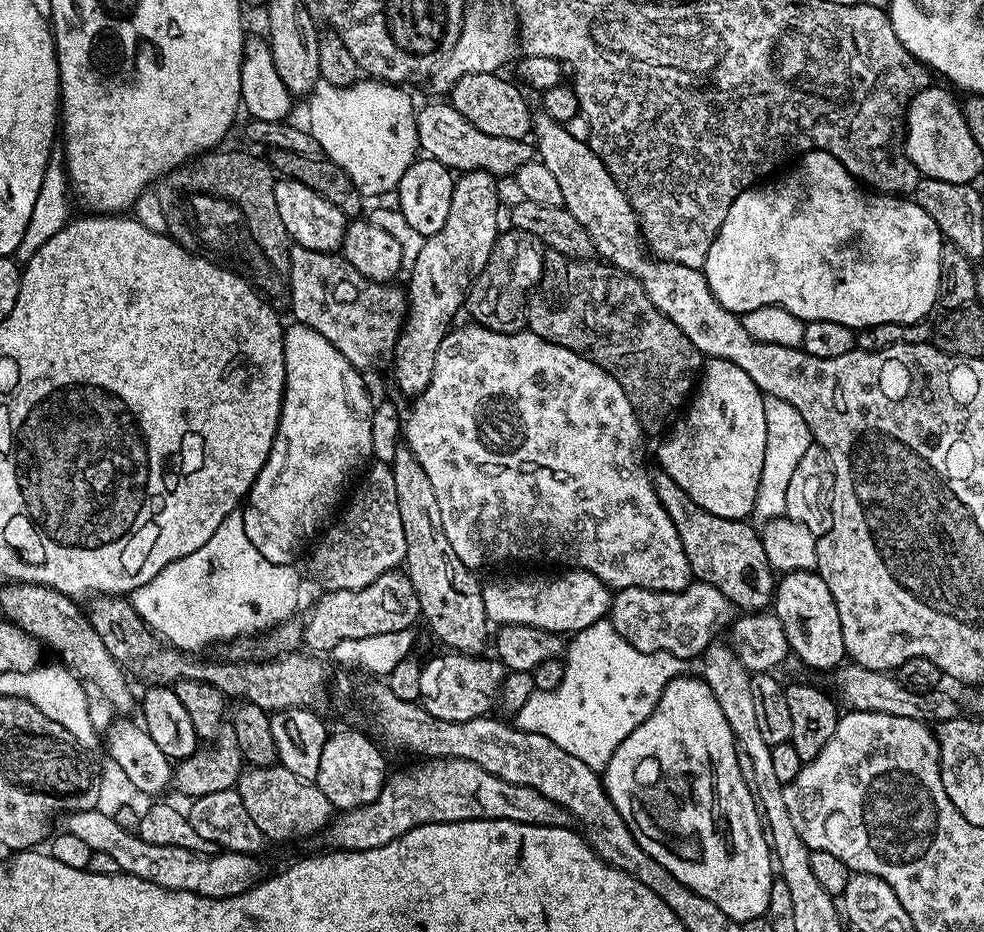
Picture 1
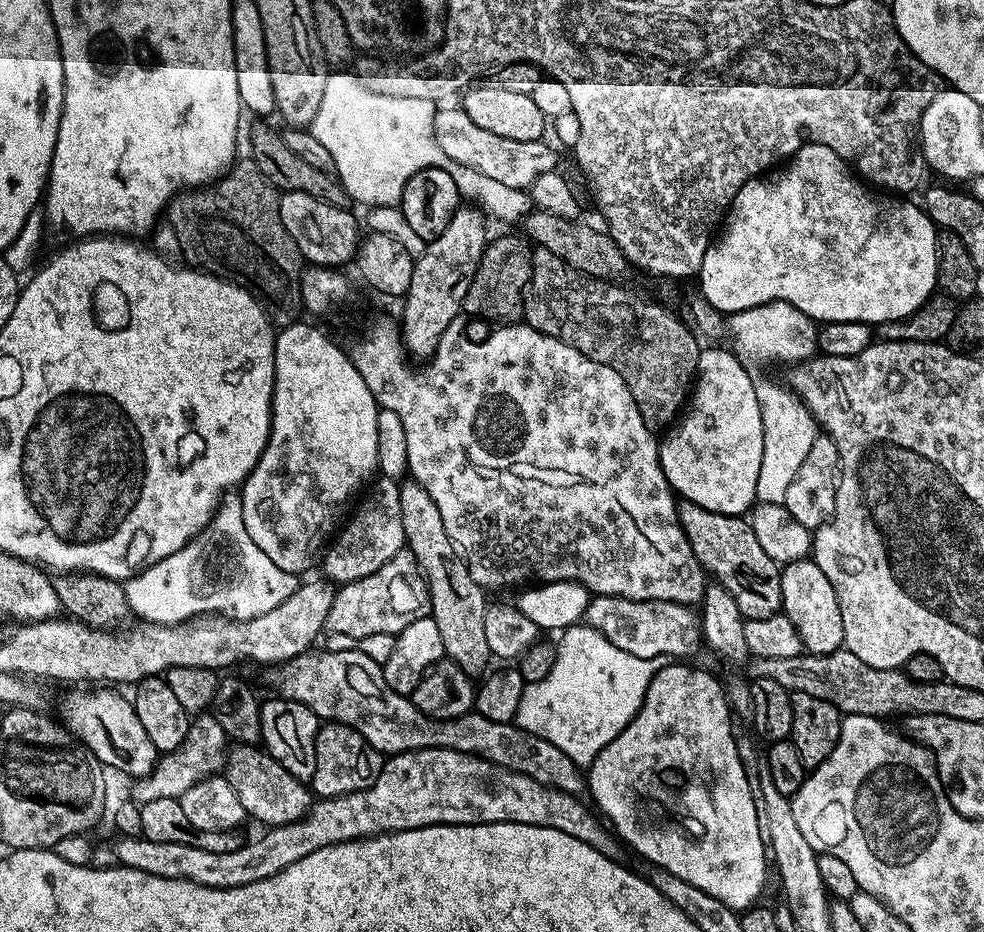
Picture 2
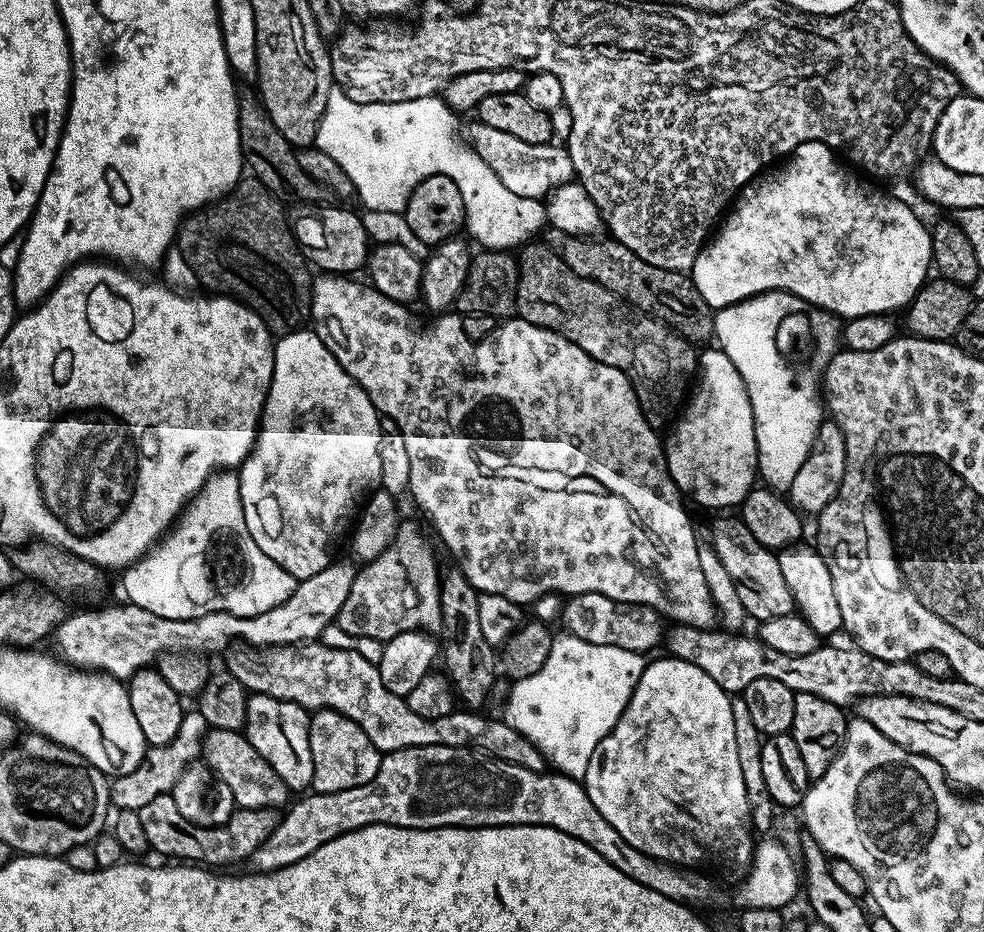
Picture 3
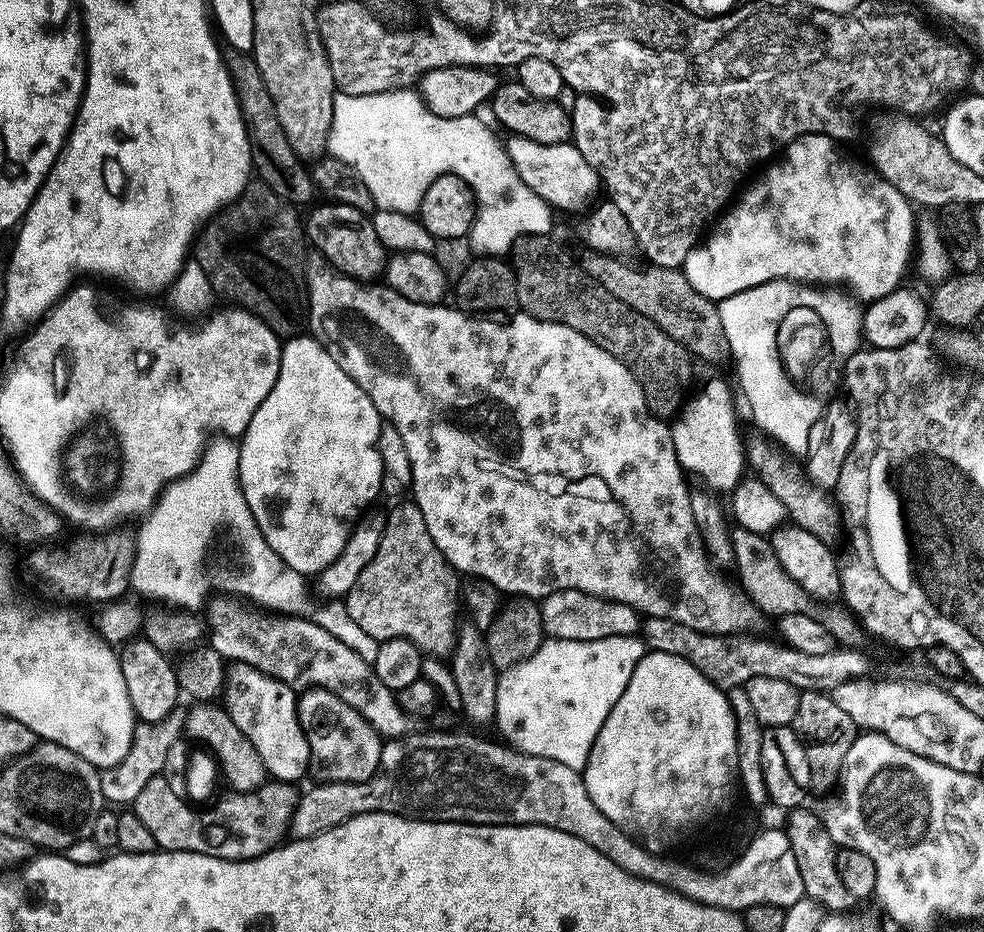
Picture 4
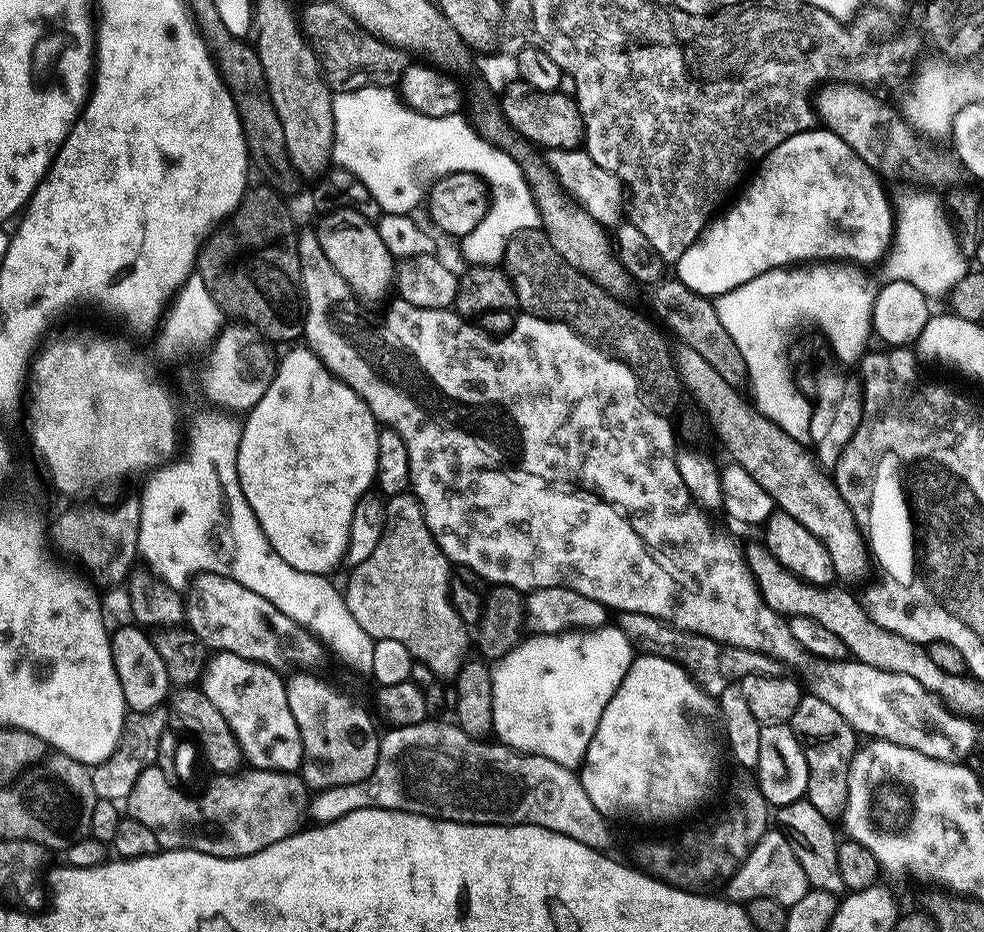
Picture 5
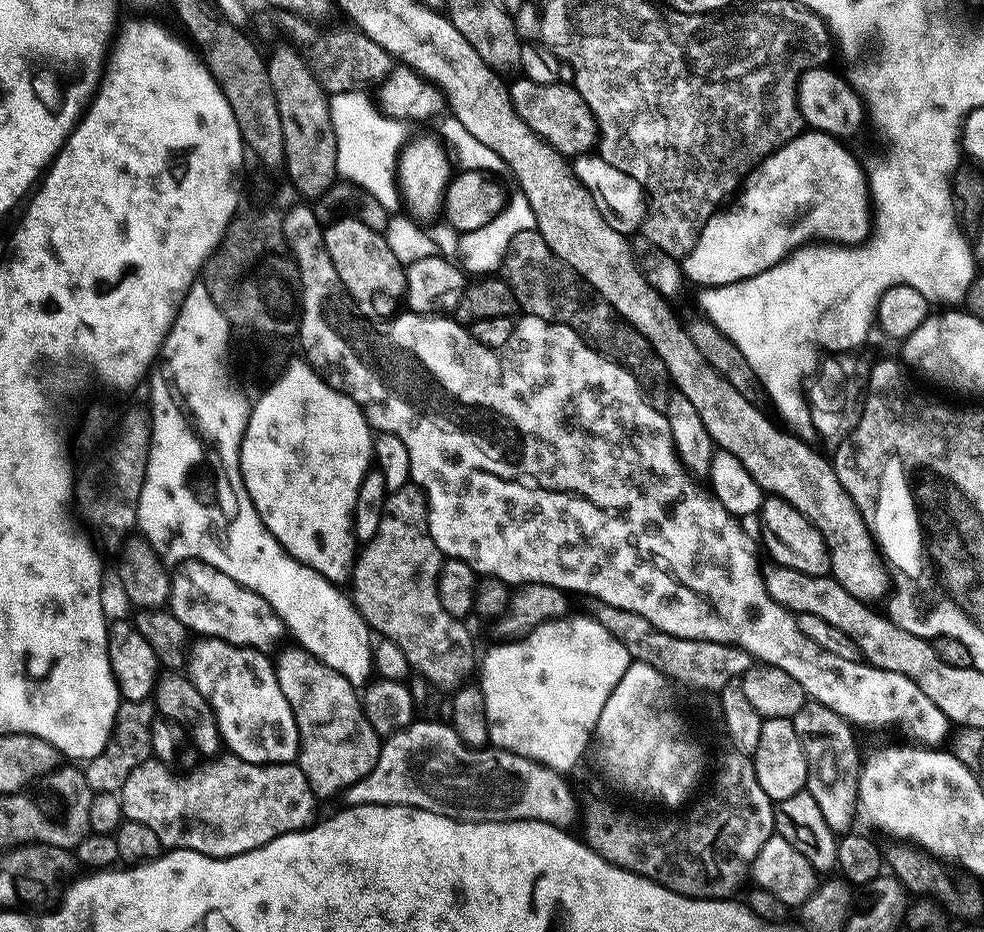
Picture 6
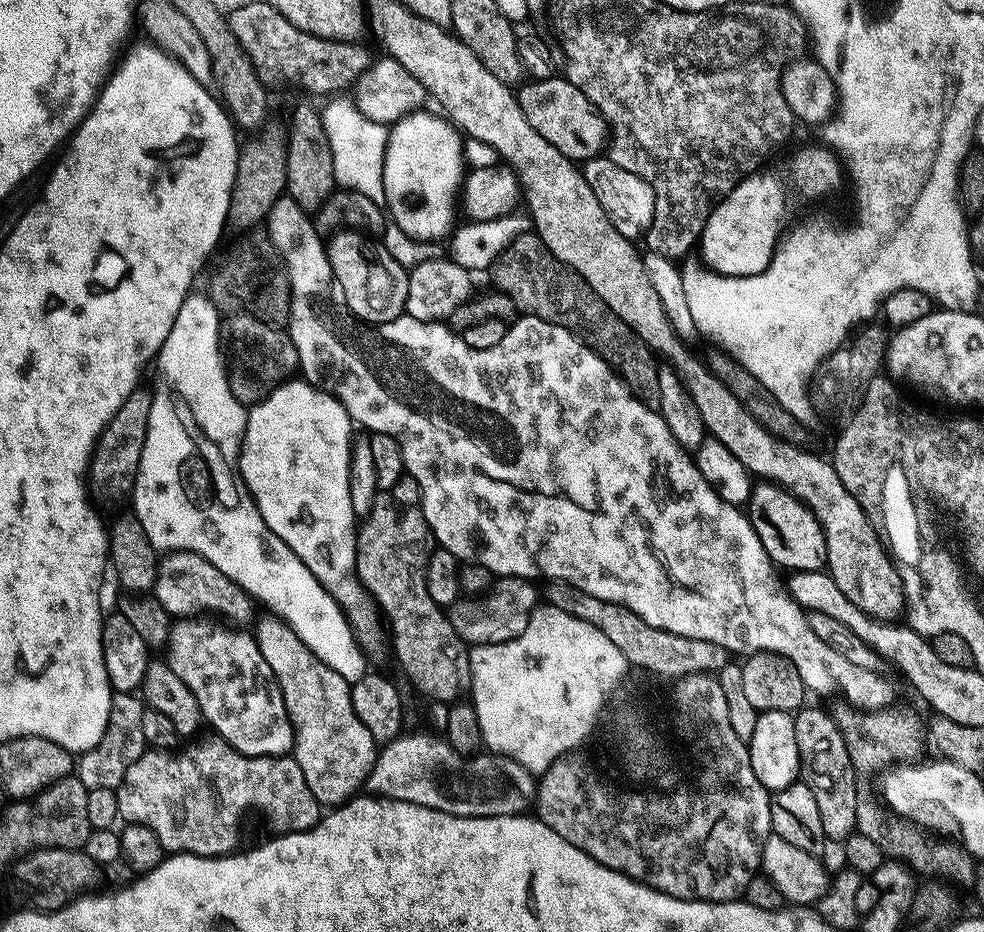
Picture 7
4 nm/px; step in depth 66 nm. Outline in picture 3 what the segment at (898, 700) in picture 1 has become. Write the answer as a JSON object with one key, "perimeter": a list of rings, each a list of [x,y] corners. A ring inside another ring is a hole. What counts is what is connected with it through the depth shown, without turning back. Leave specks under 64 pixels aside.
{"perimeter":[[[675,623],[672,629],[669,627],[666,632],[666,644],[668,642],[666,652],[667,655],[675,656],[677,660],[685,660],[698,666],[698,670],[710,674],[710,678],[714,678],[714,682],[718,682],[718,686],[722,686],[722,690],[729,694],[743,693],[744,688],[750,686],[750,682],[754,682],[754,678],[774,678],[774,682],[782,682],[784,685],[790,686],[792,692],[818,694],[818,698],[826,698],[826,702],[834,702],[841,706],[855,705],[856,701],[863,700],[865,696],[905,696],[922,702],[934,702],[934,706],[946,706],[946,710],[958,712],[966,696],[966,685],[963,680],[959,678],[930,678],[930,674],[922,674],[922,670],[918,670],[915,662],[906,660],[886,662],[860,651],[855,646],[847,646],[848,648],[821,646],[810,654],[791,656],[790,654],[782,654],[779,650],[770,650],[770,646],[766,646],[758,638],[752,637],[751,640],[746,635]]]}

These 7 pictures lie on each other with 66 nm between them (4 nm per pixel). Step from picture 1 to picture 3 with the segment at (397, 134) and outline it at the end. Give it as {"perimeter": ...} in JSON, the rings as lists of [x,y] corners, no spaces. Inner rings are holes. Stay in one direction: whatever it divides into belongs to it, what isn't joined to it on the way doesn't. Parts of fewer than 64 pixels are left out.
{"perimeter":[[[333,87],[326,102],[325,112],[321,116],[317,128],[315,147],[326,150],[346,174],[350,174],[350,182],[354,182],[356,196],[364,203],[367,210],[390,210],[403,212],[408,204],[410,194],[422,182],[431,176],[445,176],[458,186],[458,194],[462,194],[464,215],[469,221],[476,220],[476,240],[484,250],[516,250],[532,236],[540,227],[545,227],[545,205],[540,200],[526,198],[522,194],[502,186],[502,178],[482,162],[482,158],[463,139],[456,137],[457,113],[445,103],[439,95],[426,98],[414,98],[410,102],[386,102],[385,104],[363,104],[349,98],[343,88]]]}

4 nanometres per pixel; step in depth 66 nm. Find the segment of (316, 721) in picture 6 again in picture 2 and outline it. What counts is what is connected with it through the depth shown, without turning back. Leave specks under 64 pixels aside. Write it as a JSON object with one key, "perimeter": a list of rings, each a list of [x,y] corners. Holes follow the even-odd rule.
{"perimeter":[[[321,723],[316,739],[316,761],[310,788],[317,797],[345,796],[358,790],[366,790],[376,781],[385,757],[378,750],[368,747],[366,738],[348,724]]]}

